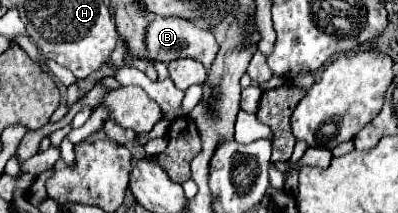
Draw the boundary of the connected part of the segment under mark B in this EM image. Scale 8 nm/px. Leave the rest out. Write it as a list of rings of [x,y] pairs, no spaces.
[[[153,16],[147,26],[145,42],[147,42],[151,60],[171,62],[177,58],[195,58],[195,60],[203,62],[207,68],[213,64],[217,50],[219,50],[219,44],[209,30],[203,30],[203,28],[195,26],[191,20],[185,20],[179,16]]]

